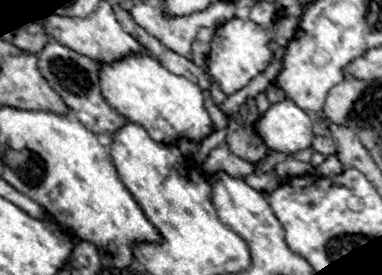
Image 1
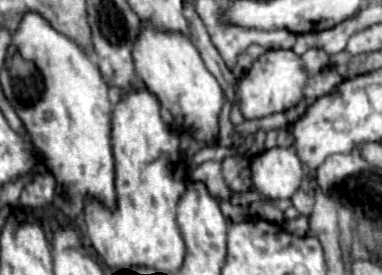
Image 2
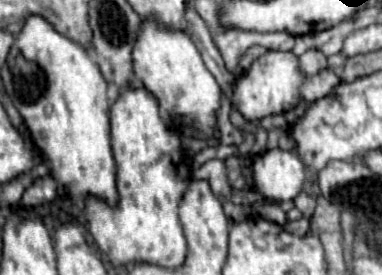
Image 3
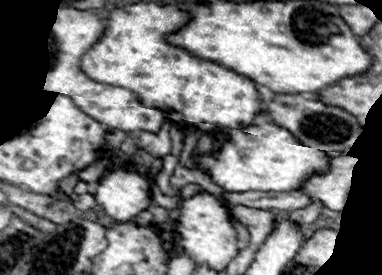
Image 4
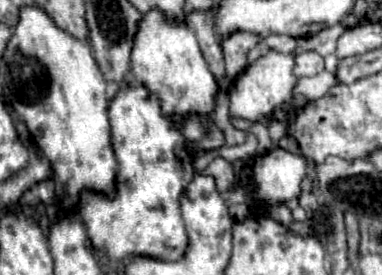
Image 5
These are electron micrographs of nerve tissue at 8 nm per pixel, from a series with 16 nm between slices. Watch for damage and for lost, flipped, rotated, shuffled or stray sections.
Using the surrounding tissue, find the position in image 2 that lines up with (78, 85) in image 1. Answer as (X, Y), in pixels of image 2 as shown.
(115, 35)

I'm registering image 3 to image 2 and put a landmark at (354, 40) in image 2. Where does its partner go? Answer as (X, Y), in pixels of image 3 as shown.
(351, 41)

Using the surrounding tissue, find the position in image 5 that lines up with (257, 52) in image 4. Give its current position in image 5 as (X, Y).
(82, 118)

